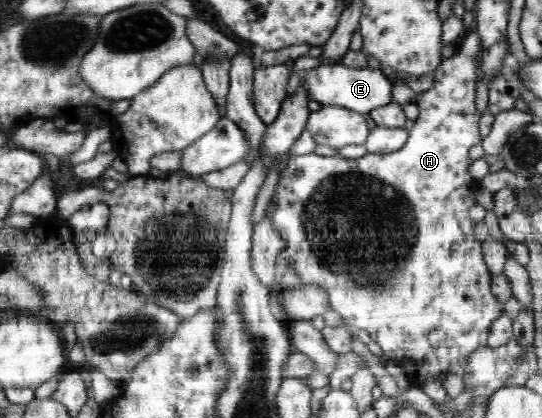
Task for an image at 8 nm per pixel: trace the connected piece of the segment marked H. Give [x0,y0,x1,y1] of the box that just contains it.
[271,26,504,387]

